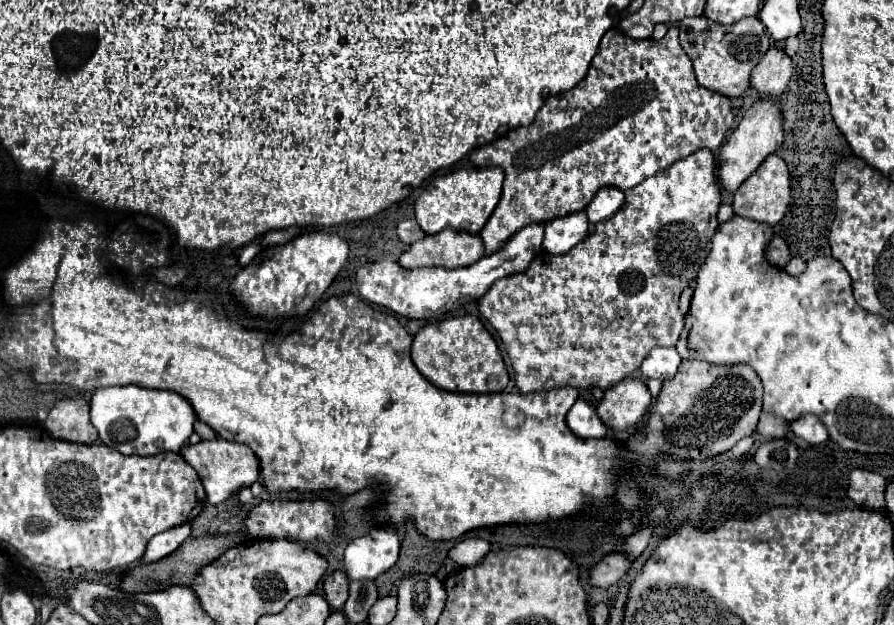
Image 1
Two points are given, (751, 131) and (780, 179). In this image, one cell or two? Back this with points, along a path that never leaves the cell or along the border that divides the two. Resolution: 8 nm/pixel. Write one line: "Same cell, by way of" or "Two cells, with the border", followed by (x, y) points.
Two cells, with the border (735, 194), (738, 188), (758, 169), (758, 166), (768, 156), (776, 153)

